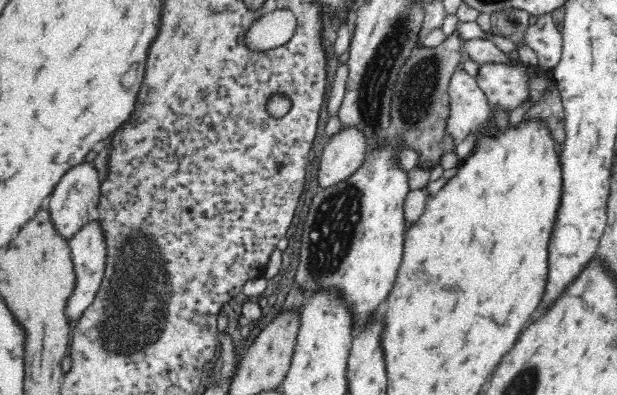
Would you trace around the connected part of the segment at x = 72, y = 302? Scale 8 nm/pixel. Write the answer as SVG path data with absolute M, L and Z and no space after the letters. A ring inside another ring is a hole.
M97 221L87 223L75 236L68 240L68 245L75 277L74 290L71 292L71 296L67 298L67 304L65 304L65 317L70 322L77 321L93 302L105 275L105 252L107 249L105 249L105 237L101 233L101 225Z

